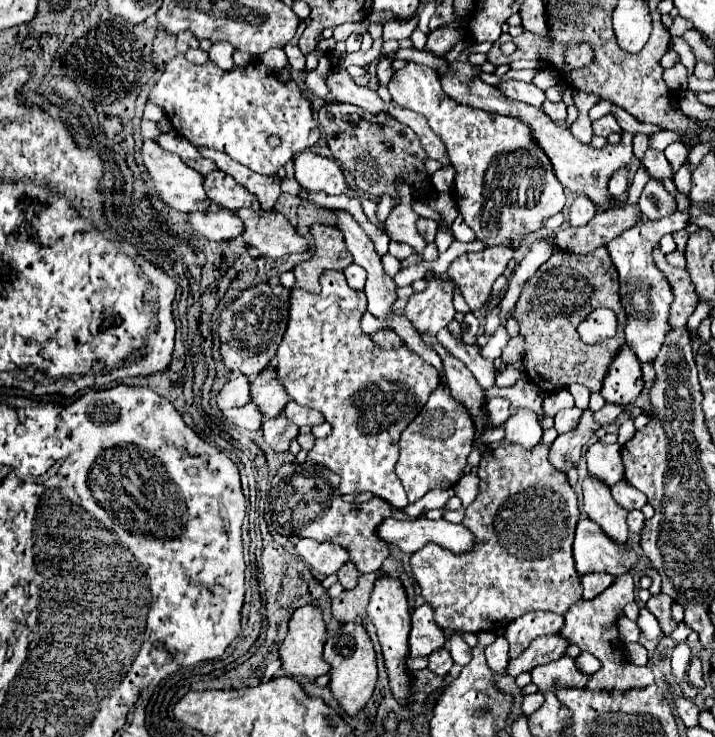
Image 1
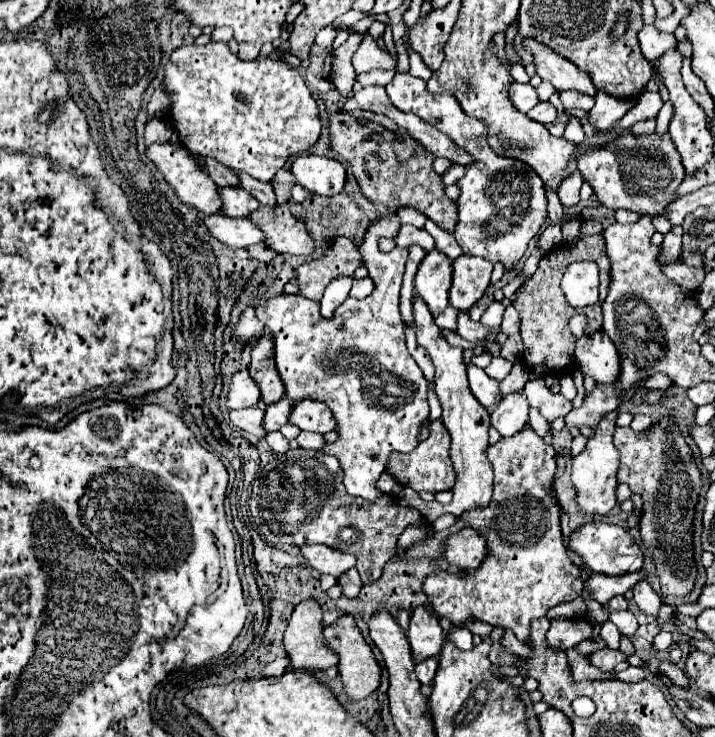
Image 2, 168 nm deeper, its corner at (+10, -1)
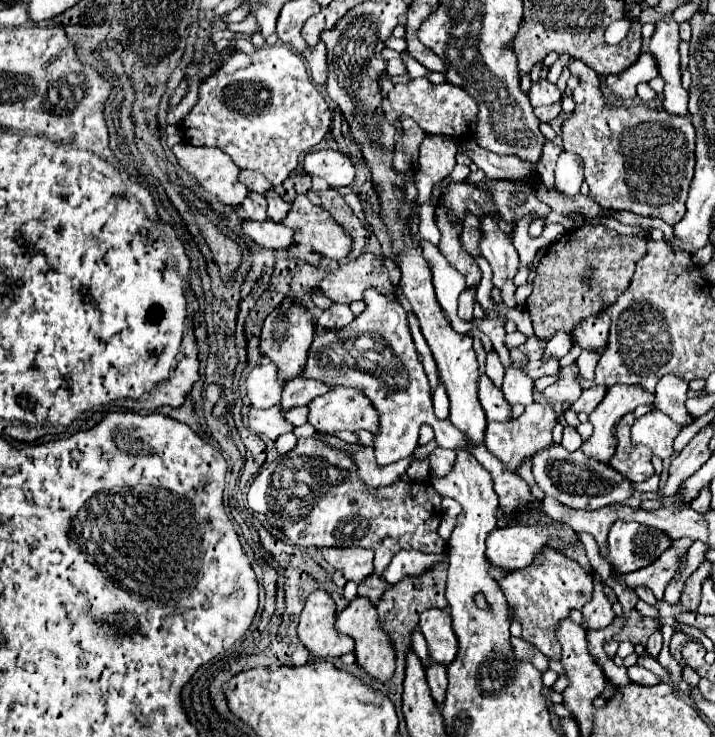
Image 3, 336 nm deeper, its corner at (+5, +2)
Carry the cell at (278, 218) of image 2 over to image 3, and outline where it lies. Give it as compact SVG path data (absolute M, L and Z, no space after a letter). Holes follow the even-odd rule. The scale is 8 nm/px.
M297 196L285 226L295 228L295 242L309 246L313 252L323 254L329 260L347 258L353 248L353 238L339 228L335 218L321 206L311 204L307 196Z

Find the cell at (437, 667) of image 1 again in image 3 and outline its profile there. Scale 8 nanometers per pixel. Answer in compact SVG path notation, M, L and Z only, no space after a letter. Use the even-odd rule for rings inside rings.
M431 664L427 670L427 682L431 688L431 696L437 706L445 702L445 690L447 690L447 668L441 664Z

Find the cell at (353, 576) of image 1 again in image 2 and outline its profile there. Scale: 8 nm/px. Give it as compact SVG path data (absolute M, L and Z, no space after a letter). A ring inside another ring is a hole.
M352 567L352 569L348 569L346 573L342 573L342 575L338 577L338 587L342 587L342 595L344 595L344 597L354 597L354 595L358 595L358 591L360 591L360 587L362 587L362 581L360 581L360 577L358 577L358 571Z

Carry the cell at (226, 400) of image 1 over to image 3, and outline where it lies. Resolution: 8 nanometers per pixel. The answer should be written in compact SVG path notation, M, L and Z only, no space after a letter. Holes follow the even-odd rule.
M263 362L255 366L247 378L247 392L253 408L271 408L281 402L281 382L277 378L277 366Z

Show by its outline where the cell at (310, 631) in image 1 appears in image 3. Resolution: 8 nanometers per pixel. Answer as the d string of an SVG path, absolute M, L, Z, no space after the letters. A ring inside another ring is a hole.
M325 590L309 594L297 632L305 648L317 658L337 658L355 650L355 640L335 630L335 602Z

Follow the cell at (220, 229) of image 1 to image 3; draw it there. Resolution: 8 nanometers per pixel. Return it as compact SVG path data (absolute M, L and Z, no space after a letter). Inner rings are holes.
M245 220L241 224L241 230L255 244L259 244L263 248L271 248L271 250L287 250L295 242L293 240L295 230L291 230L291 228L283 226L283 224L275 224L271 220L265 220L265 222L249 222L249 220Z

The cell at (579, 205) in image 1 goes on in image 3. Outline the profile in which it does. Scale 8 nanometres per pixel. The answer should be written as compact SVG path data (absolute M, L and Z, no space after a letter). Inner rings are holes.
M561 152L555 166L555 188L567 196L575 196L583 182L583 162L573 152Z

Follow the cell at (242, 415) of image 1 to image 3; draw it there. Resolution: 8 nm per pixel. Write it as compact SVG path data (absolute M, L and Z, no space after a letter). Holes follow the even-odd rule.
M279 406L267 408L267 410L255 410L251 408L249 414L249 428L257 434L267 436L269 440L277 440L281 434L291 432L293 424L289 424L283 416L283 410Z

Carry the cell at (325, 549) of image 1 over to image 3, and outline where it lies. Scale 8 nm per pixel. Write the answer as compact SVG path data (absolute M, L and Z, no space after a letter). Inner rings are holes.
M321 548L321 554L333 568L341 570L347 580L353 580L357 584L373 574L373 552L367 548Z

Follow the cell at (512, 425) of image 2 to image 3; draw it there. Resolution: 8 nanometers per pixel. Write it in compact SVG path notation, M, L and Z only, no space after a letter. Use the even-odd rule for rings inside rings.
M511 364L505 368L503 394L511 406L513 404L527 406L533 402L533 380L523 372L519 364Z

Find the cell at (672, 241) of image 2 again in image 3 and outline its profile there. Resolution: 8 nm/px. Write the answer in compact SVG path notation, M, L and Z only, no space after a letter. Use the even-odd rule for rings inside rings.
M571 60L571 74L579 76L579 88L573 90L575 110L563 122L563 148L581 156L585 166L585 180L589 184L589 196L603 208L629 210L643 216L665 220L669 226L677 224L687 208L687 190L695 168L695 128L691 116L669 114L667 110L651 108L647 104L637 106L613 106L605 100L599 88L599 74L579 60Z

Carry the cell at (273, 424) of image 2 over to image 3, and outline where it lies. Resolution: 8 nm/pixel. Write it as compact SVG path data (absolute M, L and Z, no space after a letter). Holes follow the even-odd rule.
M295 378L291 380L289 384L285 384L283 388L283 396L281 396L281 408L283 410L289 410L293 406L305 406L309 404L313 398L329 392L331 386L319 382L319 380L313 380L313 378Z

